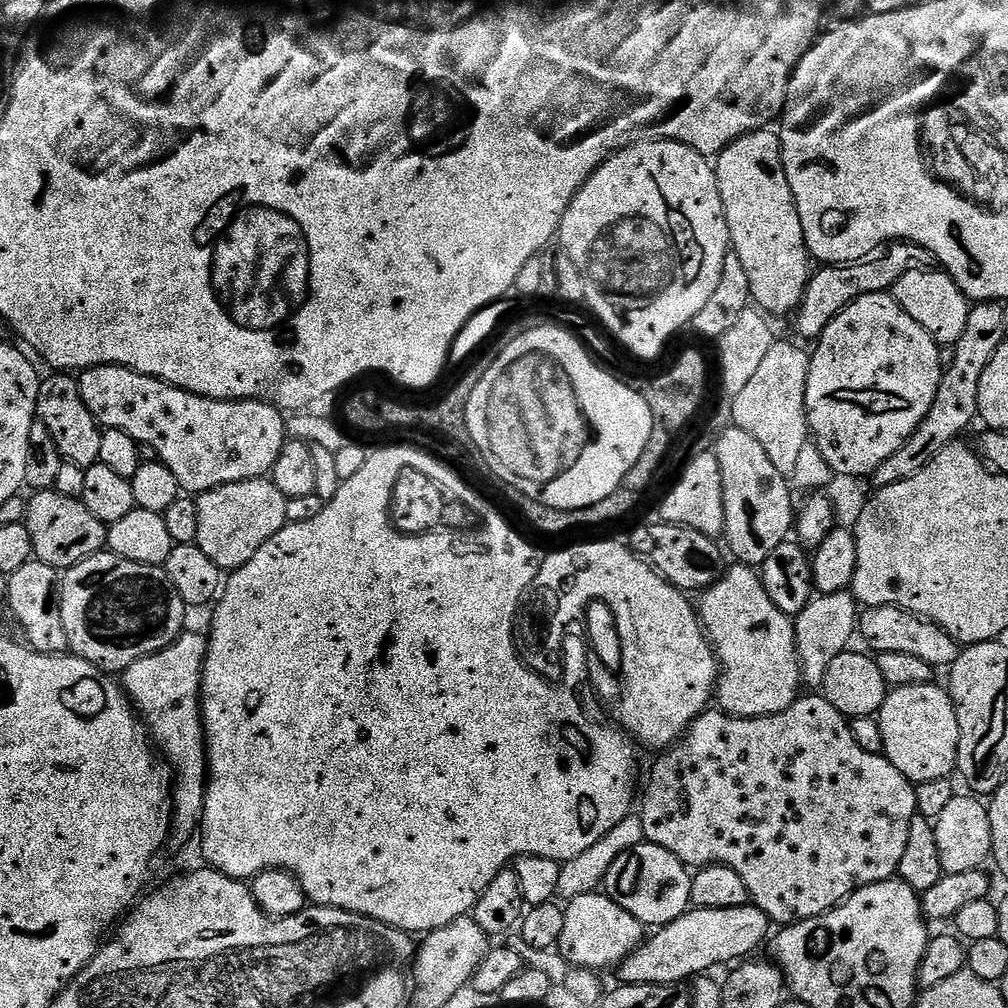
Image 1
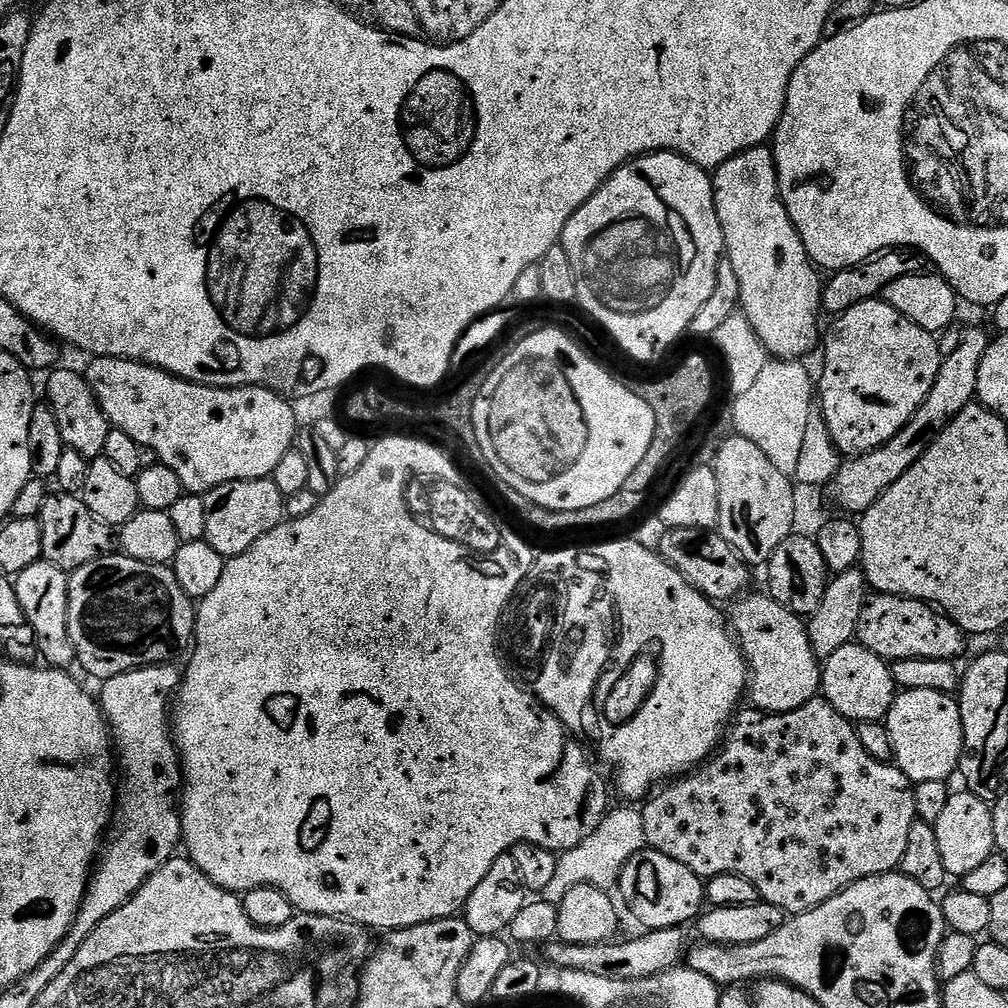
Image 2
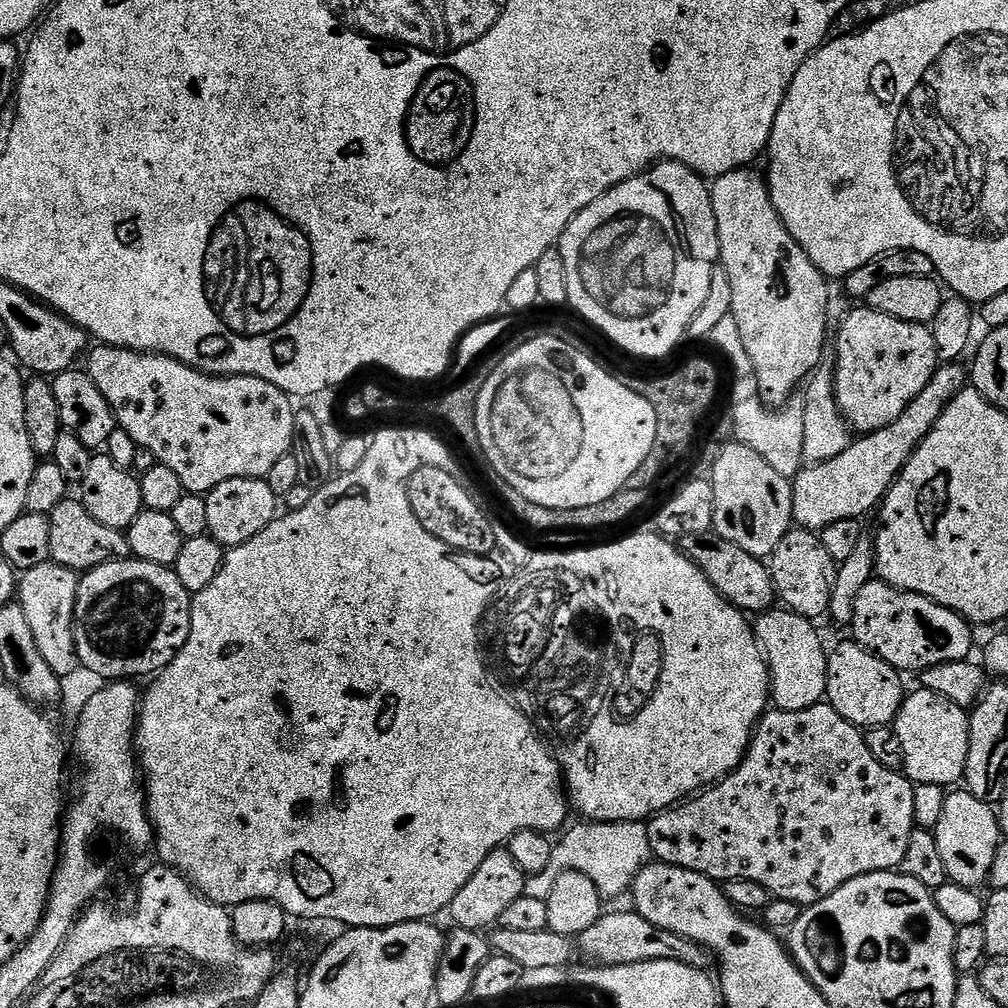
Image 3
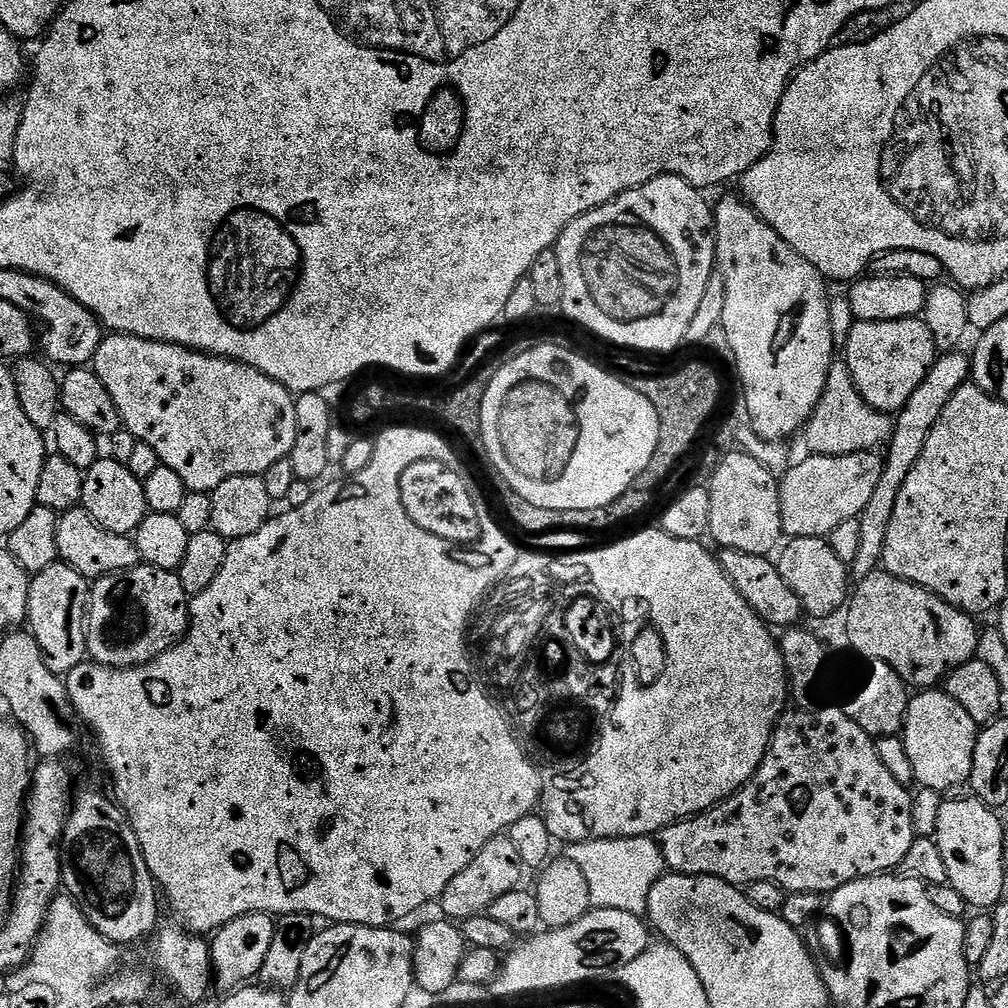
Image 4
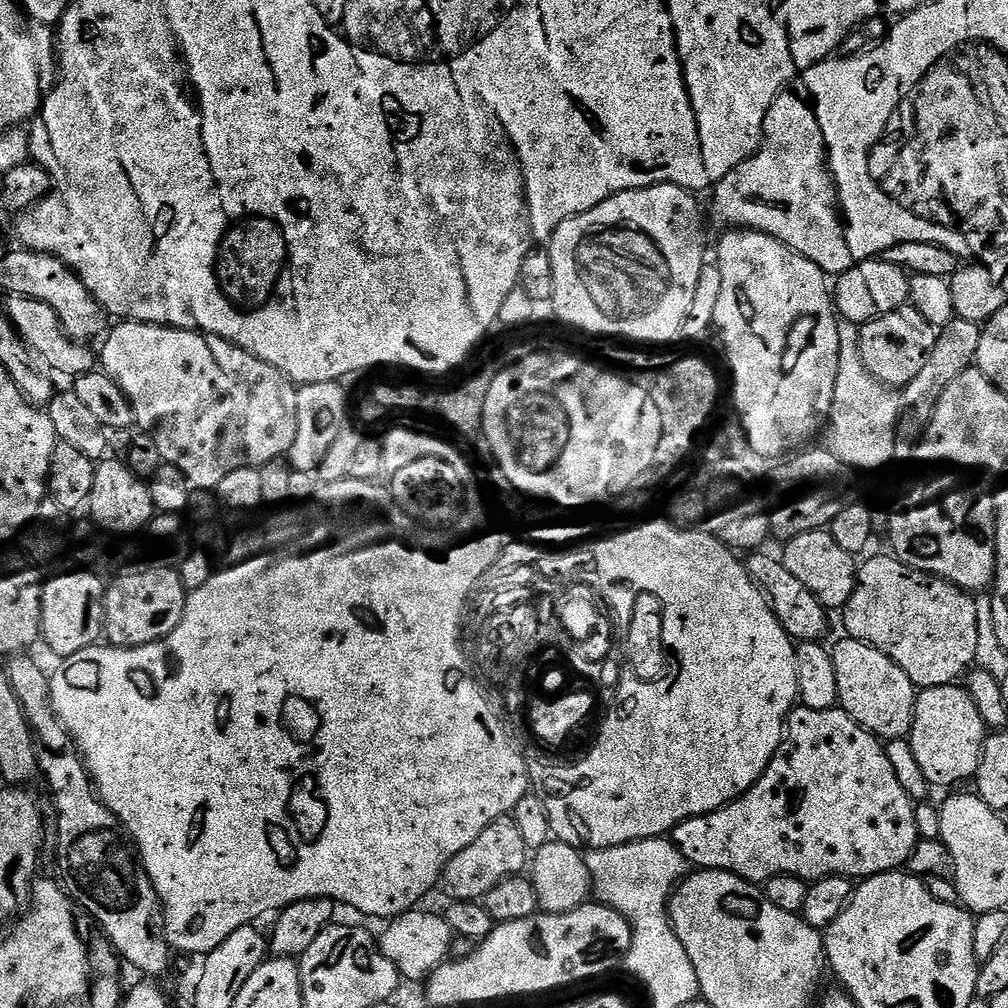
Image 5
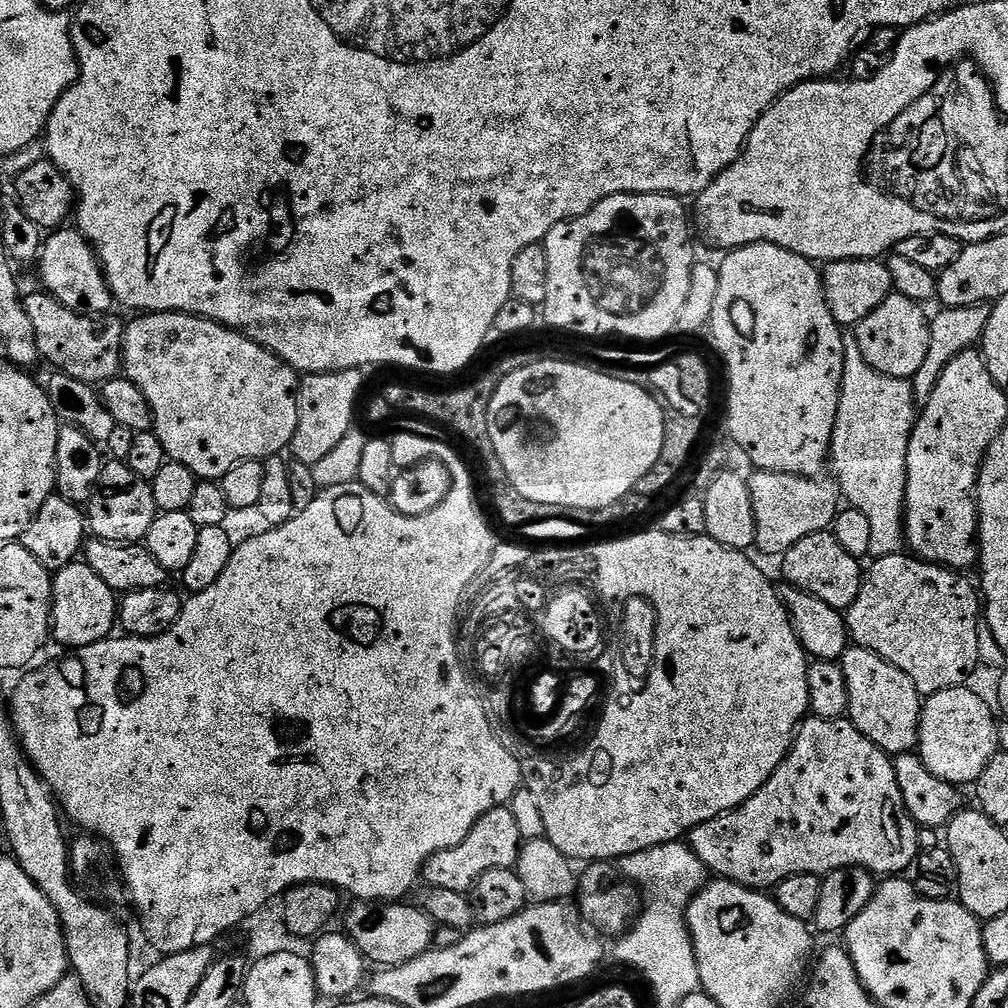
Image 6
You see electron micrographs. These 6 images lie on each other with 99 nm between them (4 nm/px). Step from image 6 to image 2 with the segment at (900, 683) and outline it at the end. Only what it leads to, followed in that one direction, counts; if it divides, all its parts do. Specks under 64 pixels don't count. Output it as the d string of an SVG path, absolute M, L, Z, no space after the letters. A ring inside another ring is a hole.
M853 642L841 646L822 664L822 696L838 714L853 722L883 721L898 695L889 661L874 654L867 646Z

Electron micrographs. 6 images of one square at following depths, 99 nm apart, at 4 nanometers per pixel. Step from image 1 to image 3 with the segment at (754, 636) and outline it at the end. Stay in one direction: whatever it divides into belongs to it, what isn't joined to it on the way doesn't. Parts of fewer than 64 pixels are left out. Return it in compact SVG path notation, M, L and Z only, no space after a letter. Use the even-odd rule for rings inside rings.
M769 610L755 617L754 631L768 662L770 700L779 711L797 712L821 703L827 697L828 654L817 625L787 610Z

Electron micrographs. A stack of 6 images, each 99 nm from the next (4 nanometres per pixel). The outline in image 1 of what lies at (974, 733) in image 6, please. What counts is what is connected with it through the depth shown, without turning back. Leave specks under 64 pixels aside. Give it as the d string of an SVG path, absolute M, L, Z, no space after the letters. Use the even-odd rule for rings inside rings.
M931 682L892 688L878 713L882 726L883 755L894 766L898 766L906 779L915 785L934 782L938 778L949 778L957 769L960 737L958 714L954 710L954 702L947 687L940 685L939 688L937 684Z

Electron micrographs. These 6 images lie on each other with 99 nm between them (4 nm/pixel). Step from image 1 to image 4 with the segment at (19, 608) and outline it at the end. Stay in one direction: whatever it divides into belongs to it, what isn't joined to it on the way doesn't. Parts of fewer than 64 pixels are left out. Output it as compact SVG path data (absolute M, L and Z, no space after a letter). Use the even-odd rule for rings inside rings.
M59 562L35 573L28 585L27 627L44 655L46 666L56 676L67 677L74 666L85 663L88 656L86 621L90 599L89 577L78 574L70 566Z

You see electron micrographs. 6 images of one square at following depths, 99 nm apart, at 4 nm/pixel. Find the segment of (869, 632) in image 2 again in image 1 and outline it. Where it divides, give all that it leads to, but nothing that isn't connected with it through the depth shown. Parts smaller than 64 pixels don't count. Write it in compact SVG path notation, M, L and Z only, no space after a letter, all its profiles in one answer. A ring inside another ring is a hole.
M878 606L861 611L858 616L858 636L869 644L873 653L910 654L928 663L935 670L951 669L961 654L962 646L946 630L942 630L932 620L923 620L904 608Z

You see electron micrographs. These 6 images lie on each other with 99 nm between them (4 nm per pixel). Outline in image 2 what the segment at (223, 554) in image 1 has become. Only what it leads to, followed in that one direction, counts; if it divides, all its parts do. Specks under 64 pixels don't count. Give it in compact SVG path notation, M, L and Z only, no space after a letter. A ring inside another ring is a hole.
M270 478L267 480L239 480L226 482L214 490L203 493L206 502L206 534L204 539L218 554L231 558L250 550L262 534L270 534L283 524L284 495Z

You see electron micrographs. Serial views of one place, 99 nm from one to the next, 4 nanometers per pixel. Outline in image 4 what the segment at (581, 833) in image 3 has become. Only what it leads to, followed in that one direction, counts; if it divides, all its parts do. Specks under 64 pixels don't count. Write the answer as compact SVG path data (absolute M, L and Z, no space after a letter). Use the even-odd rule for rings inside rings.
M651 836L587 840L567 845L566 851L566 859L574 862L574 866L578 866L578 870L582 870L586 878L592 908L626 910L630 914L643 917L648 911L648 899L654 882L666 875L662 850Z

